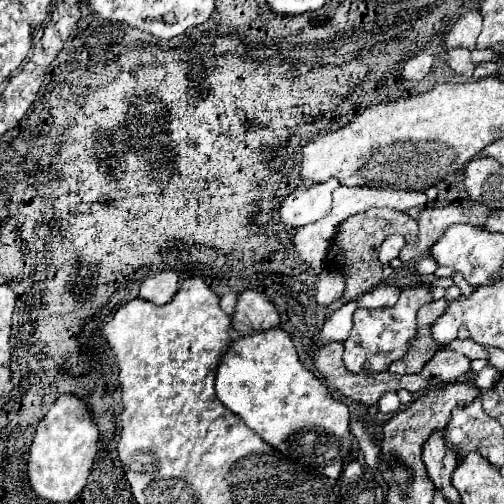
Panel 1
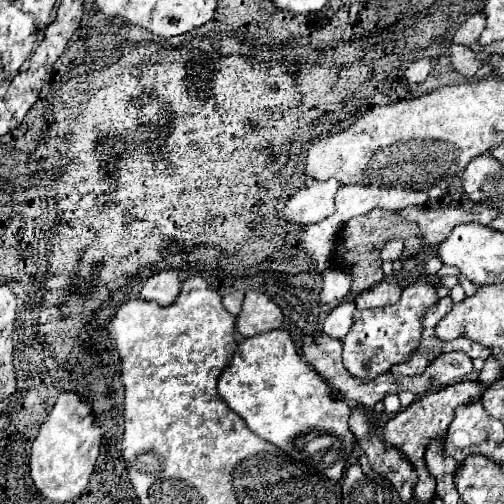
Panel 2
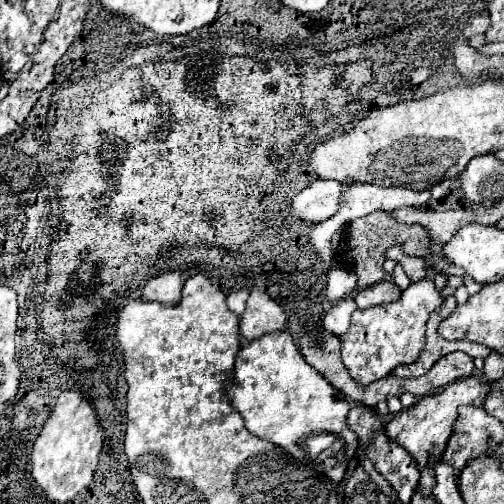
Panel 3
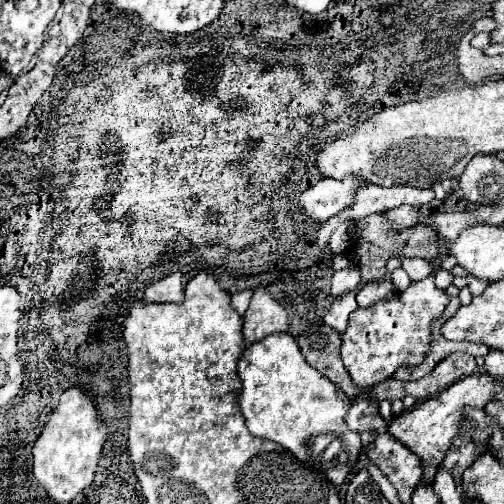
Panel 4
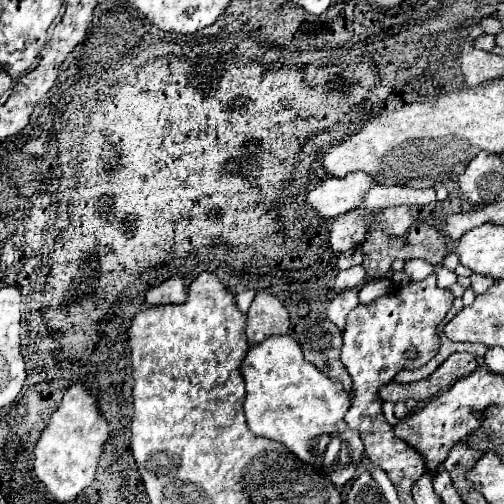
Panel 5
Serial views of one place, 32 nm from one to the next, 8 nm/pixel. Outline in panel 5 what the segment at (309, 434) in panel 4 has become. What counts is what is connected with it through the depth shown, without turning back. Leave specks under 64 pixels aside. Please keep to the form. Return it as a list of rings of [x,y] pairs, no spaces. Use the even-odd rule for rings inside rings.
[[[270,336],[268,340],[252,346],[240,364],[240,372],[246,384],[244,414],[248,428],[256,436],[284,444],[308,464],[320,462],[320,470],[326,470],[336,486],[356,478],[356,466],[350,464],[360,462],[364,446],[360,436],[356,432],[352,434],[344,422],[350,408],[350,394],[344,392],[338,382],[324,376],[316,366],[306,364],[302,350],[292,336]],[[320,436],[338,436],[342,440],[342,448],[336,454],[324,454],[320,448]],[[344,440],[348,440],[348,444],[344,444]],[[346,448],[348,452],[344,452]]]

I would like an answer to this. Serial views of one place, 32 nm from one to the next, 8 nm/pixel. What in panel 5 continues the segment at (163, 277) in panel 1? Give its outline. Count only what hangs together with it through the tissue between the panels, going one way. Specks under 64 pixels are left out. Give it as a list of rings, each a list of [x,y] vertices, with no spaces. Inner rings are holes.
[[[172,276],[158,286],[148,288],[146,304],[182,304],[186,300],[186,286],[182,284],[180,276]]]

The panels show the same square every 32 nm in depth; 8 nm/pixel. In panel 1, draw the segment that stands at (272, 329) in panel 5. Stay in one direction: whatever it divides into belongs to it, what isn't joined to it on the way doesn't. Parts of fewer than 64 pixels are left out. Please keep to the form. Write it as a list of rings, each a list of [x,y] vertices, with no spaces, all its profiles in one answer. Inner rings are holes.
[[[244,290],[238,294],[236,310],[232,314],[232,328],[238,334],[252,330],[266,330],[278,326],[276,308],[256,290]]]

